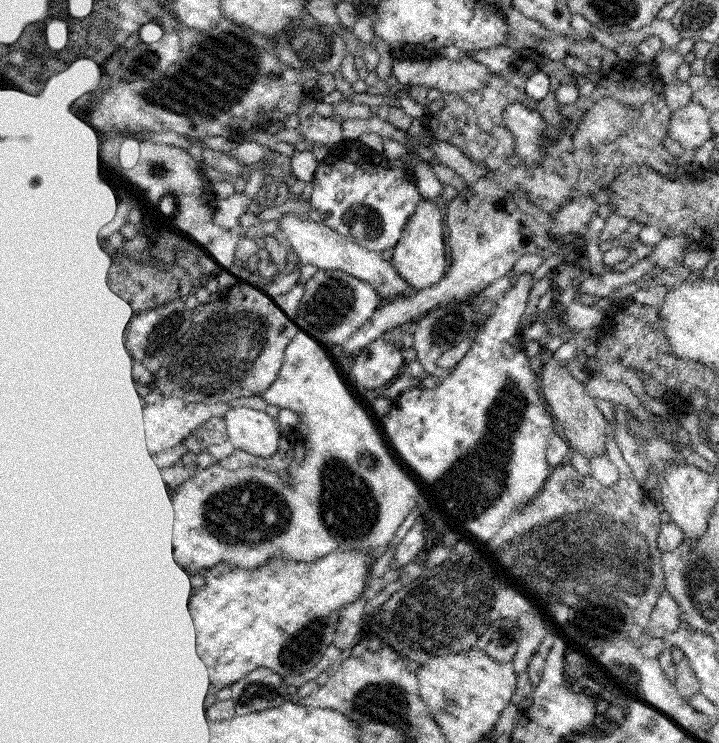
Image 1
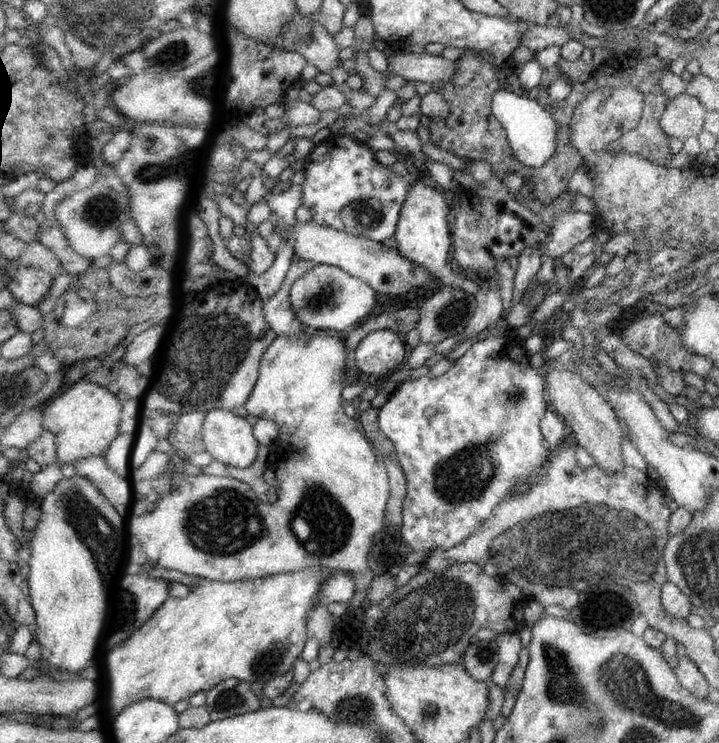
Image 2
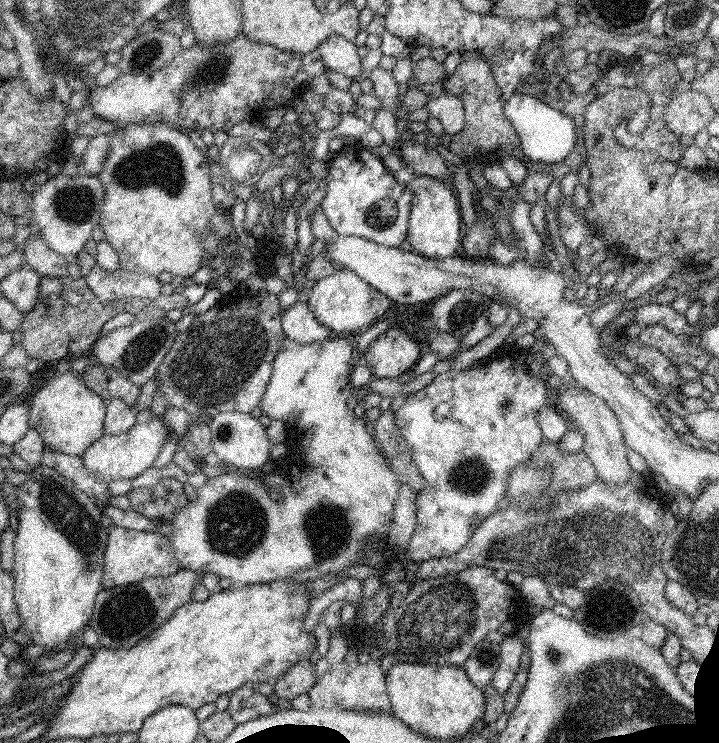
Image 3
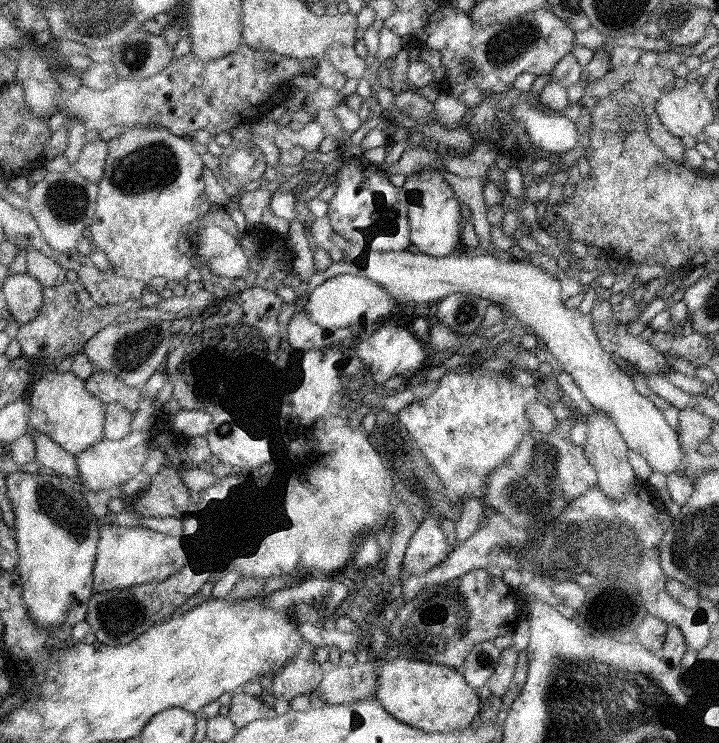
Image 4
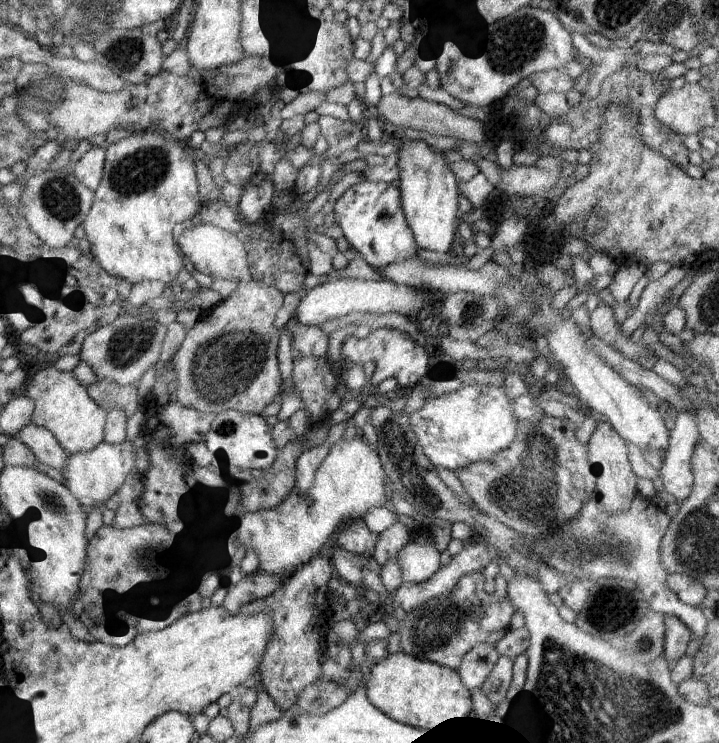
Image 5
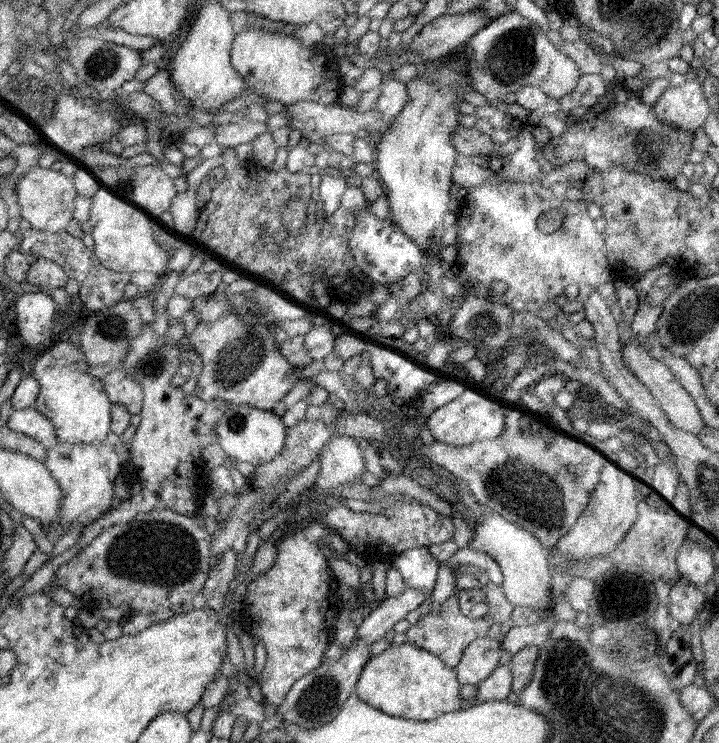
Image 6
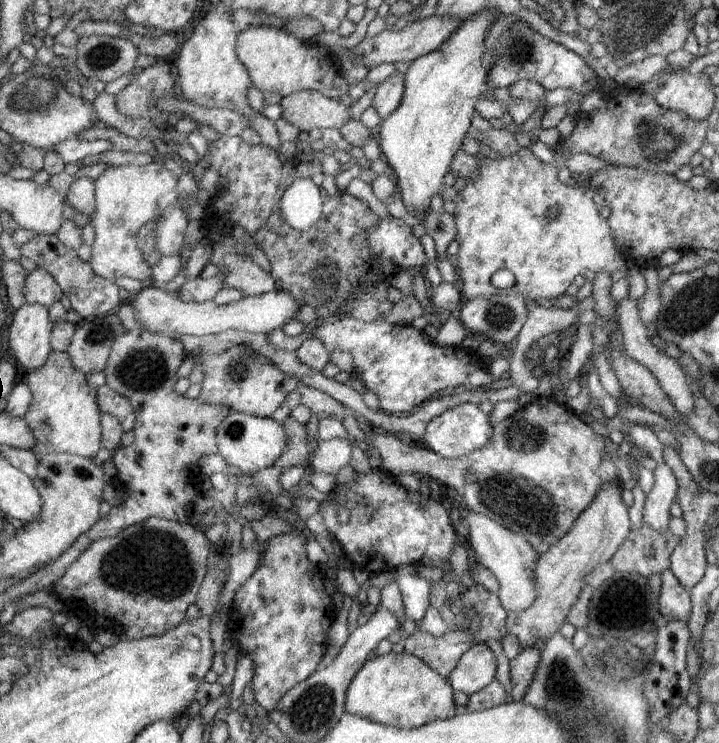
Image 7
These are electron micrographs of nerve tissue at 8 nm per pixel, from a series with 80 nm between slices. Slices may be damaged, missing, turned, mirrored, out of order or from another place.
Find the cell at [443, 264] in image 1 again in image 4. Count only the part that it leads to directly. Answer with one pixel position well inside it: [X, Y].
[434, 212]

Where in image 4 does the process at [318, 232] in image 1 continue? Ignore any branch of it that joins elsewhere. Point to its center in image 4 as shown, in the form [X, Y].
[533, 295]

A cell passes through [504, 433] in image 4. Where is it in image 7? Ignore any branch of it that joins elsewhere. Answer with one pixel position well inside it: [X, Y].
[464, 429]

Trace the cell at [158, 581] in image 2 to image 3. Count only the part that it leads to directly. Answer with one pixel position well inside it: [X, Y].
[124, 617]

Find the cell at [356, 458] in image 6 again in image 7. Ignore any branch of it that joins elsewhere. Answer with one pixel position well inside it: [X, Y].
[330, 456]

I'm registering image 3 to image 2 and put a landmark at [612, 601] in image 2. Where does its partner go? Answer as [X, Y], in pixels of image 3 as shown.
[616, 601]

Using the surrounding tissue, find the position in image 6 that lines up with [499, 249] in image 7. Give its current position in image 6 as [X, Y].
[492, 260]

